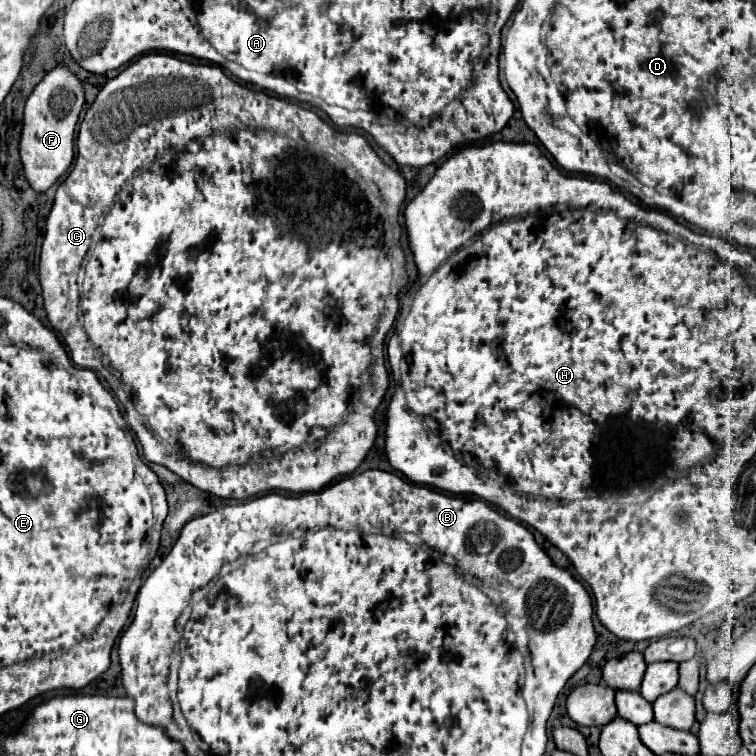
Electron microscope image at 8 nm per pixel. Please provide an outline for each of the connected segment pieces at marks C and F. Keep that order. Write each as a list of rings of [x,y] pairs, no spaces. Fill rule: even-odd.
[[[146,53],[146,55],[140,55],[140,57],[138,57],[138,59],[136,59],[136,61],[132,61],[132,63],[130,63],[130,65],[128,65],[128,67],[126,67],[126,69],[124,69],[124,71],[122,71],[122,73],[120,73],[120,75],[118,75],[118,77],[114,77],[114,79],[110,79],[110,81],[108,81],[108,83],[106,83],[106,85],[104,85],[104,87],[102,87],[102,91],[100,91],[100,93],[98,93],[98,97],[96,97],[96,101],[94,101],[94,103],[92,103],[92,105],[90,105],[90,109],[88,109],[88,111],[86,111],[86,115],[84,115],[84,121],[82,121],[82,123],[80,123],[80,131],[78,131],[78,143],[76,143],[76,145],[78,145],[78,157],[76,157],[76,163],[74,163],[74,169],[72,169],[72,171],[70,171],[70,173],[68,173],[68,177],[66,177],[66,179],[64,179],[64,183],[62,183],[62,185],[60,185],[60,187],[58,187],[58,191],[56,191],[56,197],[54,197],[54,205],[52,205],[52,209],[50,209],[50,213],[48,213],[48,219],[46,219],[46,235],[44,235],[44,243],[42,243],[42,253],[40,253],[40,265],[38,265],[38,279],[40,279],[40,285],[42,285],[42,297],[44,297],[44,309],[46,309],[46,315],[48,315],[48,321],[50,321],[50,325],[52,325],[52,327],[54,327],[54,329],[56,329],[56,331],[58,331],[58,333],[60,333],[60,337],[62,337],[62,339],[64,339],[64,343],[66,343],[66,347],[68,347],[68,351],[70,351],[70,357],[72,357],[72,361],[74,361],[74,363],[76,363],[76,365],[80,365],[80,367],[87,367],[87,368],[88,368],[88,369],[92,369],[92,370],[94,370],[94,367],[95,367],[95,368],[96,368],[96,369],[97,369],[97,370],[98,370],[98,371],[100,371],[100,372],[101,372],[101,373],[102,373],[102,374],[104,374],[104,371],[103,371],[103,367],[105,367],[105,368],[107,368],[107,369],[110,369],[110,373],[112,373],[112,375],[114,375],[114,377],[116,377],[116,379],[118,379],[118,381],[120,381],[120,386],[118,386],[118,387],[117,387],[117,388],[118,388],[118,389],[122,389],[122,391],[124,391],[124,393],[126,393],[126,397],[124,397],[124,399],[126,399],[126,405],[130,405],[130,407],[128,407],[128,409],[132,409],[132,411],[130,411],[130,413],[128,413],[128,425],[130,425],[130,427],[132,427],[132,429],[134,429],[134,431],[136,431],[136,437],[138,437],[138,441],[140,441],[140,445],[142,445],[142,453],[144,453],[144,457],[146,457],[146,461],[150,461],[150,463],[158,463],[158,465],[164,465],[164,467],[166,467],[166,469],[170,469],[170,471],[172,471],[172,473],[176,473],[176,475],[178,475],[178,477],[180,477],[180,479],[184,479],[184,481],[188,481],[188,483],[192,483],[192,485],[194,485],[194,487],[198,487],[198,489],[200,489],[200,491],[206,491],[206,493],[212,493],[212,495],[216,495],[216,497],[222,497],[222,499],[250,499],[250,497],[256,497],[256,495],[260,495],[260,493],[262,493],[262,495],[266,495],[266,493],[272,493],[272,491],[292,491],[292,493],[308,493],[308,491],[320,491],[320,489],[322,489],[322,487],[324,487],[324,485],[328,485],[328,483],[330,483],[330,481],[332,481],[332,479],[336,479],[336,477],[338,477],[338,475],[348,475],[348,473],[352,473],[352,471],[356,471],[356,469],[358,469],[358,467],[360,467],[360,463],[362,463],[362,461],[364,461],[364,457],[366,457],[366,453],[368,453],[368,451],[370,451],[370,447],[372,447],[372,445],[374,445],[374,439],[376,439],[376,435],[378,435],[378,423],[376,423],[376,409],[378,409],[378,405],[380,405],[380,403],[382,403],[382,399],[384,399],[384,395],[386,395],[386,391],[388,391],[388,387],[390,387],[390,375],[388,375],[388,371],[386,371],[386,365],[384,365],[384,340],[385,340],[385,339],[386,339],[386,333],[388,333],[388,331],[390,331],[390,329],[392,329],[392,326],[393,326],[393,323],[394,323],[394,322],[395,322],[395,320],[396,320],[396,318],[397,318],[397,316],[398,316],[398,313],[399,313],[399,301],[398,301],[398,293],[400,293],[400,289],[402,289],[402,287],[406,287],[406,283],[408,283],[408,273],[406,273],[406,259],[404,259],[404,253],[402,253],[402,247],[400,247],[400,223],[398,223],[398,213],[400,213],[400,207],[402,207],[402,203],[404,203],[404,199],[406,199],[406,183],[404,183],[404,177],[402,177],[402,175],[401,175],[401,173],[400,173],[400,172],[399,172],[399,170],[397,170],[397,169],[392,169],[392,167],[388,167],[388,165],[386,165],[386,163],[384,163],[384,159],[382,159],[382,157],[380,157],[380,155],[378,155],[378,153],[376,153],[376,151],[374,151],[374,149],[372,149],[372,147],[370,147],[370,145],[368,145],[368,143],[366,143],[366,137],[362,137],[362,135],[358,135],[358,133],[338,133],[338,131],[334,131],[334,129],[330,129],[330,125],[328,125],[328,127],[320,127],[320,121],[322,121],[322,119],[320,119],[320,117],[318,117],[318,115],[316,115],[316,113],[314,113],[314,111],[310,111],[310,109],[304,109],[304,107],[300,107],[300,105],[294,105],[294,103],[288,103],[288,101],[286,101],[286,99],[284,99],[284,101],[268,101],[268,99],[280,99],[280,97],[276,97],[276,95],[268,95],[268,93],[264,93],[264,91],[256,91],[256,89],[250,89],[250,87],[246,87],[246,85],[240,85],[240,83],[236,83],[236,81],[232,81],[232,79],[230,79],[230,77],[228,77],[228,75],[226,75],[226,73],[224,73],[224,71],[222,71],[222,67],[218,67],[218,65],[194,65],[194,63],[186,63],[186,61],[180,61],[180,59],[176,59],[176,57],[172,57],[172,55],[166,55],[166,53]],[[216,115],[218,115],[218,125],[220,125],[220,123],[222,123],[222,125],[234,125],[234,123],[238,123],[238,121],[240,121],[240,123],[244,123],[244,125],[246,125],[246,127],[252,127],[252,129],[244,129],[244,127],[242,127],[242,129],[238,129],[238,131],[236,131],[236,127],[228,127],[228,129],[220,129],[220,131],[216,131],[216,133],[212,133],[212,131],[213,131],[213,130],[212,130],[212,128],[211,128],[211,123],[212,123],[212,117],[216,117]],[[312,117],[318,117],[318,127],[310,127],[310,121],[312,121]],[[294,129],[298,129],[298,131],[300,131],[300,133],[302,133],[302,137],[304,137],[304,139],[306,139],[306,141],[310,141],[310,143],[318,143],[318,141],[316,141],[316,137],[318,137],[318,135],[320,135],[320,137],[322,137],[322,141],[324,141],[324,149],[316,149],[316,147],[306,147],[306,145],[300,145],[300,143],[296,143],[296,141],[294,141],[294,139],[290,139],[290,137],[288,137],[288,135],[284,135],[284,133],[292,133],[292,131],[294,131]],[[266,191],[268,191],[268,193],[270,193],[270,199],[268,199],[268,201],[270,201],[270,203],[272,203],[272,205],[276,205],[276,209],[268,209],[268,205],[266,205]],[[206,467],[210,467],[210,469],[214,469],[214,473],[206,473]]]
[[[64,65],[48,71],[36,85],[24,105],[24,121],[20,135],[20,161],[30,187],[36,193],[50,189],[62,177],[74,159],[74,129],[84,105],[84,89],[78,77]]]

